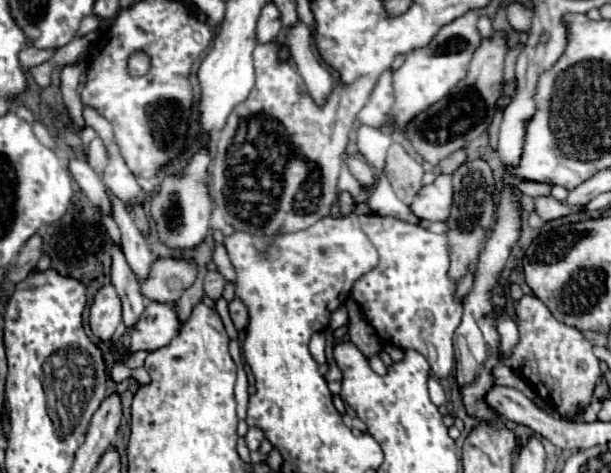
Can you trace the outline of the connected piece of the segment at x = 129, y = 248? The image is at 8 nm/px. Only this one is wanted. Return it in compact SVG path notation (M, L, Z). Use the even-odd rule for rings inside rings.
M112 195L112 203L114 203L114 221L118 223L118 227L122 231L122 251L124 251L126 263L134 271L138 283L142 283L148 279L148 273L156 261L156 255L148 249L144 237L140 235L138 227L132 221L132 217L126 213L124 205L120 205L120 201L116 201L114 195Z

